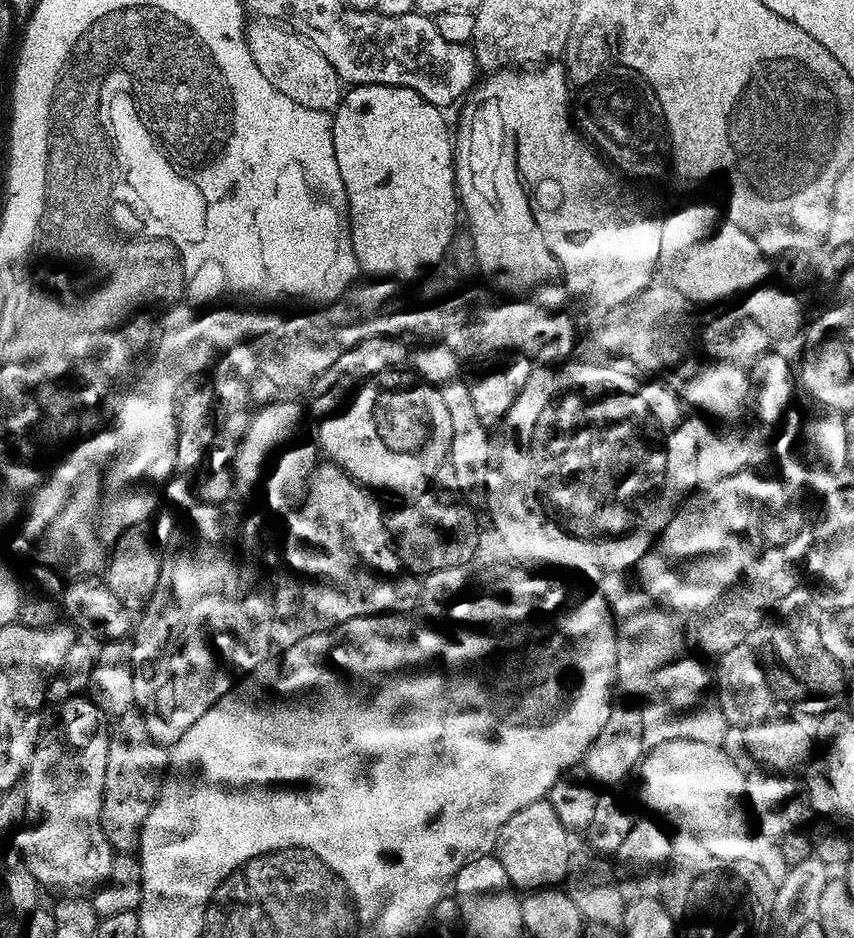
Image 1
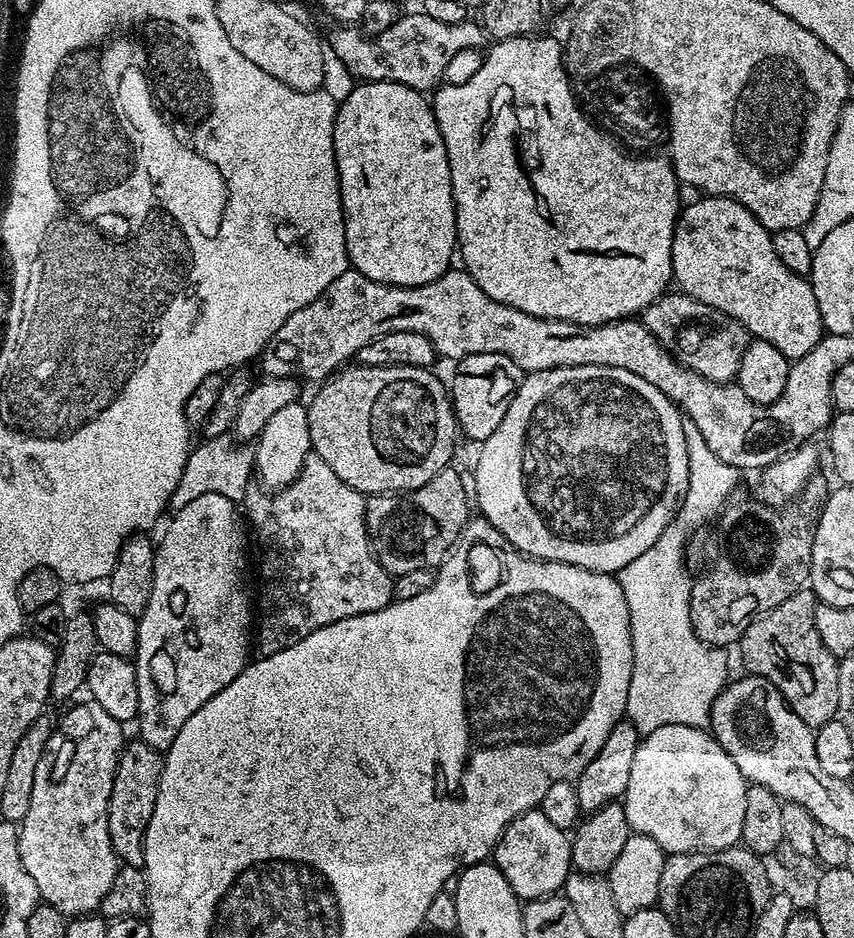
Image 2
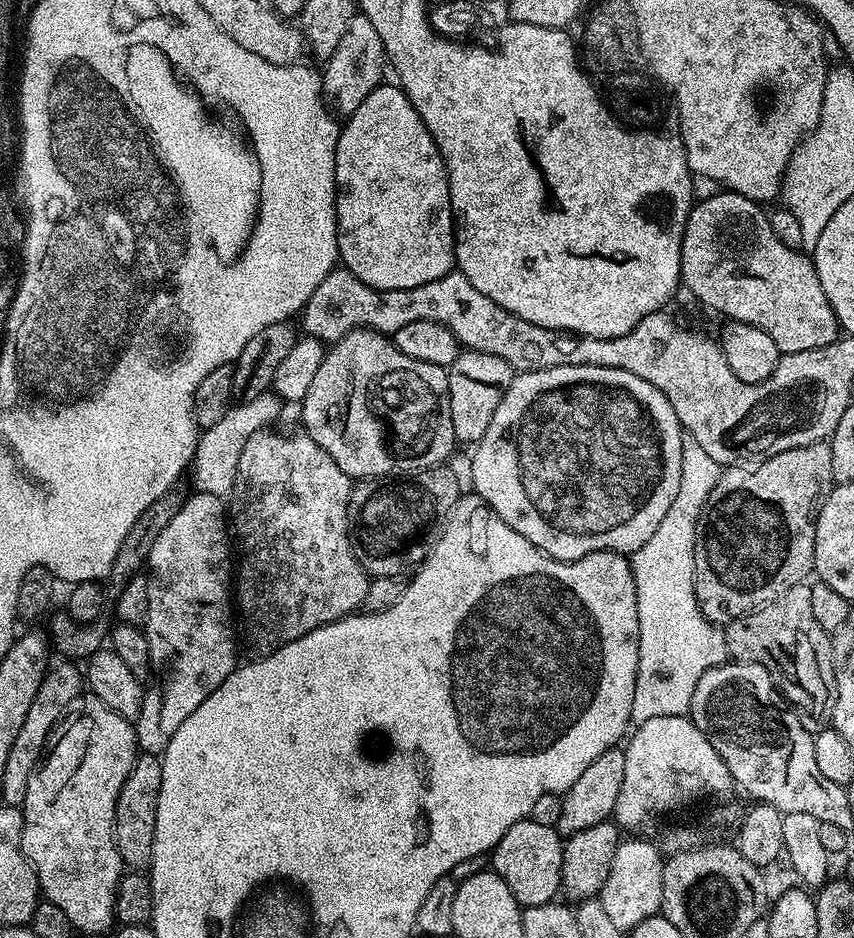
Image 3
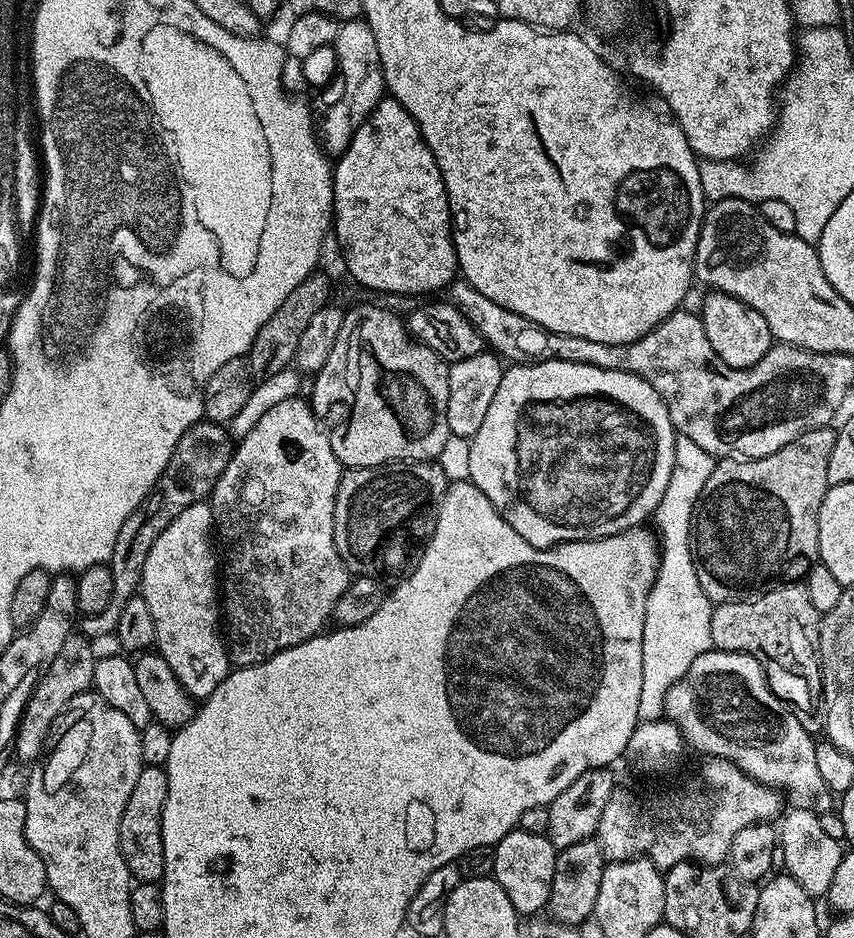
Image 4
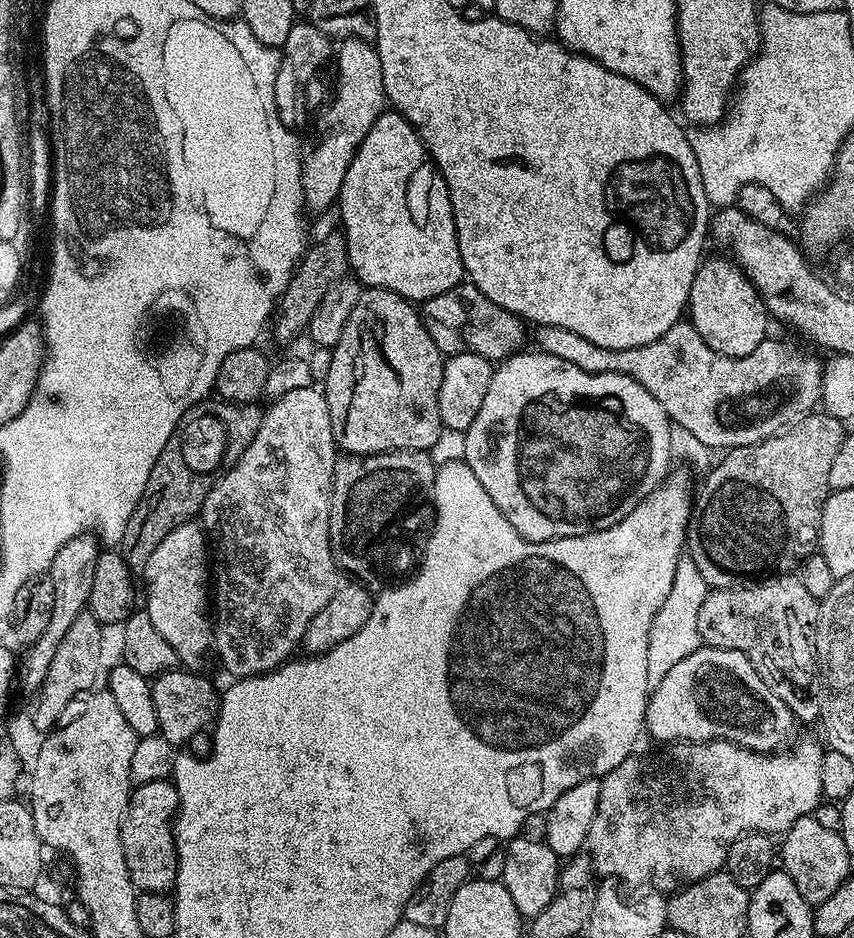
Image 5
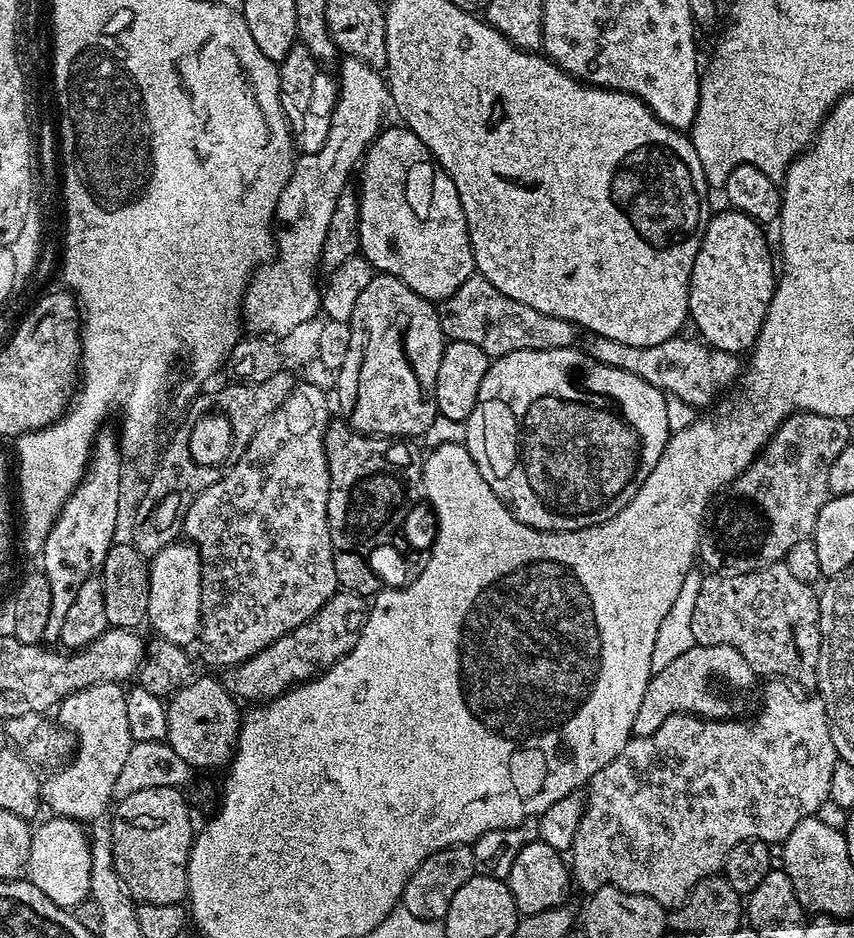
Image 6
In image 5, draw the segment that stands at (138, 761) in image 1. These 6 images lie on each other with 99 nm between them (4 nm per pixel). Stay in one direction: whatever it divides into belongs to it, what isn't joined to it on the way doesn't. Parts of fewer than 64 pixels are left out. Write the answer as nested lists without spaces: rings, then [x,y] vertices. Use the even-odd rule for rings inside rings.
[[[171,779],[146,782],[133,787],[128,798],[128,806],[120,821],[120,837],[122,838],[122,854],[126,858],[128,873],[132,884],[140,892],[168,892],[176,882],[176,833],[174,821],[178,806],[178,790]]]

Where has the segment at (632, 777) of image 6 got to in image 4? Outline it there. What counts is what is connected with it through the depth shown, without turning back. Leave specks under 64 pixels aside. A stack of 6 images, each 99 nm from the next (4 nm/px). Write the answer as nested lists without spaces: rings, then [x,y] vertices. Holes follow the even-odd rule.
[[[713,756],[703,761],[705,764],[701,766],[700,773],[693,778],[689,784],[684,784],[681,788],[676,788],[673,792],[660,792],[657,796],[643,796],[640,792],[631,792],[624,786],[617,787],[616,793],[610,798],[610,802],[606,802],[606,810],[602,810],[602,822],[598,822],[598,830],[595,839],[600,842],[600,849],[604,852],[605,857],[609,861],[614,860],[633,860],[635,856],[647,856],[649,860],[653,860],[656,867],[661,870],[667,870],[675,866],[678,862],[686,862],[691,860],[697,864],[722,864],[728,859],[728,851],[739,832],[746,826],[751,824],[762,824],[772,822],[781,815],[780,800],[782,804],[782,796],[777,789],[769,788],[767,784],[760,784],[756,780],[752,780],[738,766],[734,766],[734,762],[724,760],[720,756]]]

